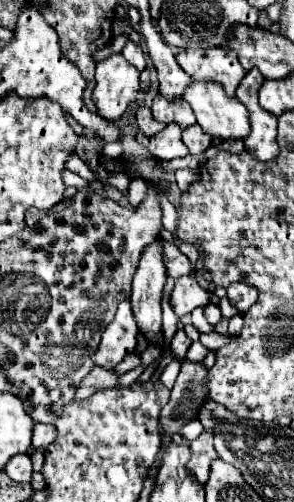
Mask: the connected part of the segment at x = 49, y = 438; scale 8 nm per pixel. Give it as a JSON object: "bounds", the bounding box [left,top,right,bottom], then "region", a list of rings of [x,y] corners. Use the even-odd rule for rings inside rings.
{"bounds":[33,424,55,448],"region":[[[35,424],[33,428],[33,446],[35,448],[47,448],[51,442],[55,442],[55,426],[47,426],[47,424]]]}

